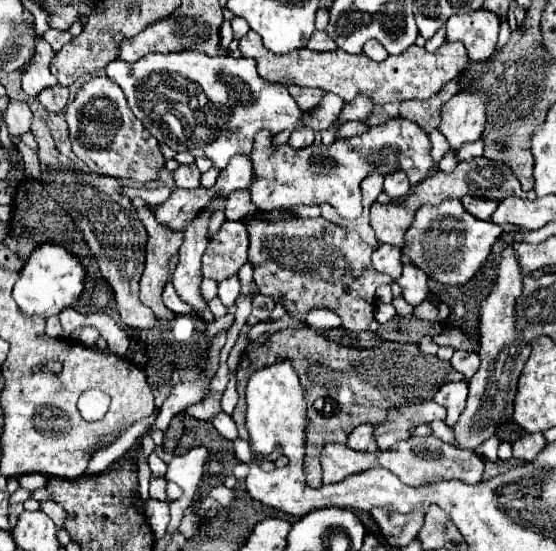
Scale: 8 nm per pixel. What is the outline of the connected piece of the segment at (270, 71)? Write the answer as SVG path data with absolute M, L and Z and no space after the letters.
M247 32L239 40L239 52L243 58L253 58L257 62L257 72L261 78L273 84L297 84L309 88L321 88L325 92L333 92L341 96L345 102L353 102L357 96L367 96L373 104L387 104L387 102L403 102L411 98L425 100L435 96L447 82L459 76L467 68L467 52L459 42L445 42L437 52L427 52L425 48L411 46L403 54L387 56L383 62L375 62L365 54L347 54L343 50L335 52L311 52L309 48L295 50L283 56L269 52L259 34Z

